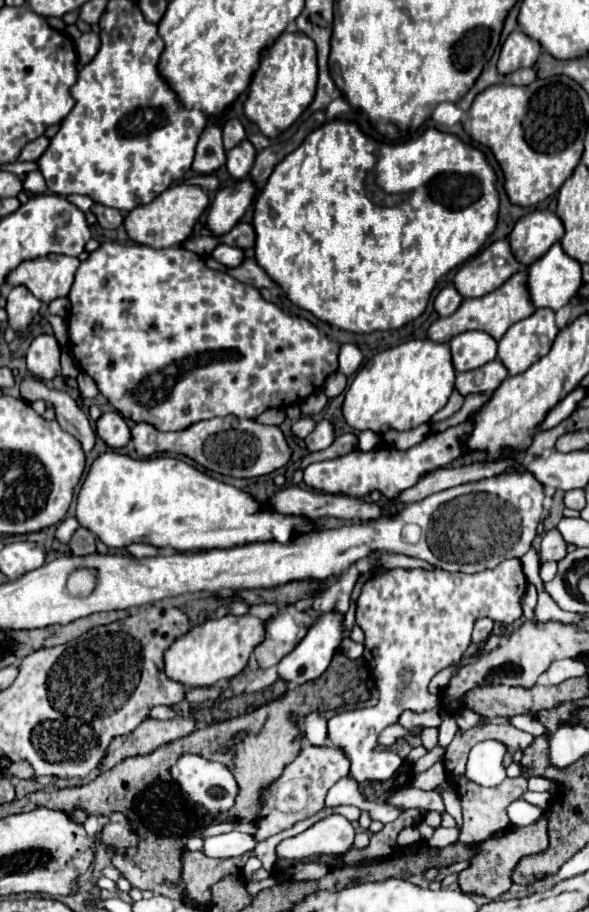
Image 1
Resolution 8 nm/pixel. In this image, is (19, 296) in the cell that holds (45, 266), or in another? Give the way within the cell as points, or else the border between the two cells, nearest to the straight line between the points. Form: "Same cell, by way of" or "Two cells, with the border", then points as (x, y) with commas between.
Two cells, with the border (10, 288), (17, 287), (18, 285), (28, 286), (28, 289), (30, 289), (30, 291), (38, 299), (40, 299), (40, 301), (43, 304)

